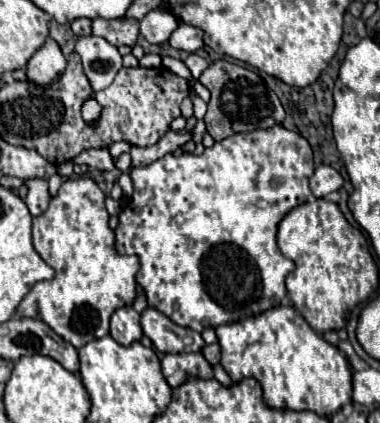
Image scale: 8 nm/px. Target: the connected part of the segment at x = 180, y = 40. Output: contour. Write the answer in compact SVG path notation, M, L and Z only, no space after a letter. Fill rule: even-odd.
M179 24L177 30L173 30L169 44L177 50L185 50L185 52L195 52L203 46L203 32L199 28L193 28L189 24Z

